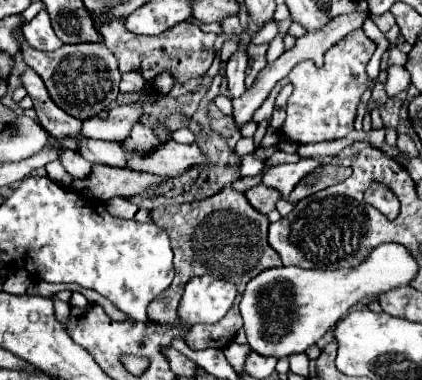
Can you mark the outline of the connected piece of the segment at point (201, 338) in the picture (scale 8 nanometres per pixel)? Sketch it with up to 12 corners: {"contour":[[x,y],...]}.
{"contour":[[233,306],[217,324],[193,326],[185,342],[193,350],[225,348],[243,326]]}

